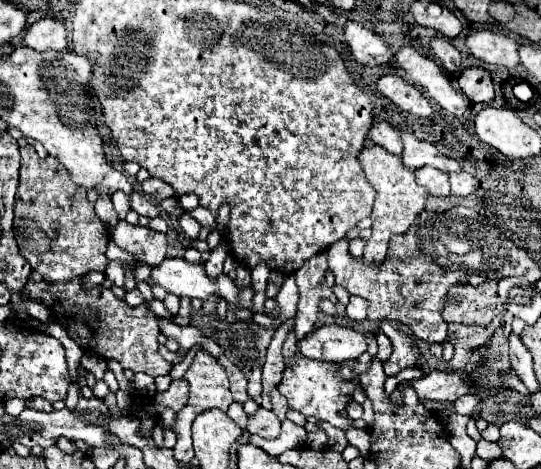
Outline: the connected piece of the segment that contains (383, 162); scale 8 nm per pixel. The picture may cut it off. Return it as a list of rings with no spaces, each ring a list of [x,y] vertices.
[[[380,146],[364,148],[358,154],[358,162],[364,170],[366,180],[376,190],[376,200],[374,200],[374,208],[372,208],[372,216],[370,216],[372,218],[372,236],[364,246],[362,260],[366,264],[380,264],[380,262],[384,262],[390,236],[408,230],[412,220],[424,210],[428,192],[424,190],[424,186],[416,184],[414,172],[402,164],[400,156],[392,156],[390,152],[384,152],[384,148],[380,148]]]

